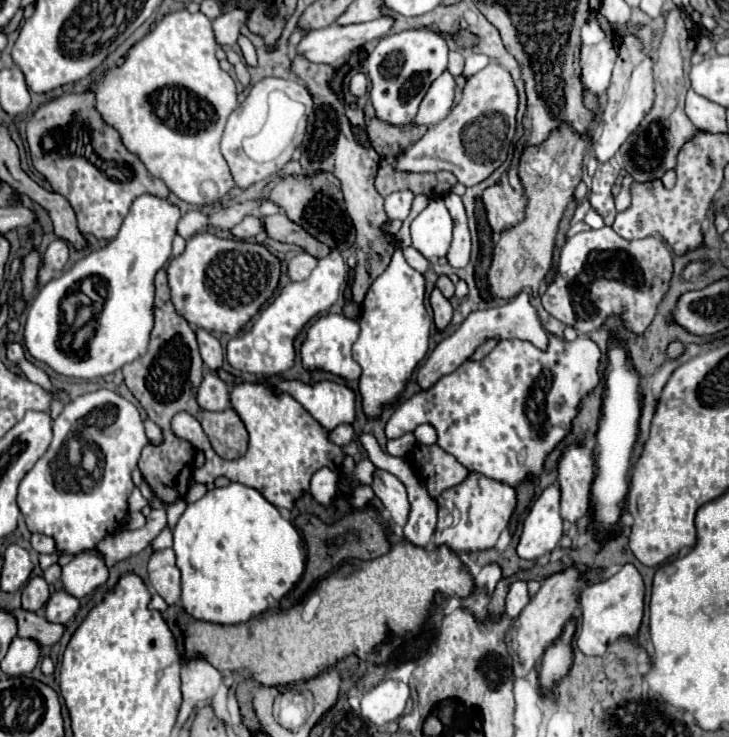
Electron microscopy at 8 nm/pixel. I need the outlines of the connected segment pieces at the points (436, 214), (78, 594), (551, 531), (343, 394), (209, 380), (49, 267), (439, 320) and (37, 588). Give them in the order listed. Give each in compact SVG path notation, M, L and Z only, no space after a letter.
M433 198L429 206L411 222L413 246L427 258L441 258L449 250L453 220L445 210L443 198Z
M87 552L77 554L69 564L65 564L61 574L63 590L75 598L83 598L91 594L107 578L109 578L109 570L105 562L99 556Z
M553 484L541 492L541 496L531 504L527 518L523 520L519 544L517 544L517 556L523 560L537 560L545 552L551 552L563 536L563 520L559 516L559 486Z
M283 376L263 378L263 380L259 380L259 384L267 386L275 394L283 394L285 392L285 394L293 396L327 430L335 430L339 424L343 424L343 422L351 424L355 420L355 392L349 386L345 386L345 384L337 384L337 382L331 382L331 380L305 384L301 380L287 380Z
M205 374L197 386L197 404L203 410L225 410L229 408L229 388L217 374Z
M53 240L43 256L41 268L39 268L39 276L37 276L37 288L45 286L45 282L49 282L51 278L55 278L67 264L69 260L69 248L65 240Z
M433 288L433 290L431 290L431 294L429 294L429 302L431 302L433 314L435 314L435 326L437 326L439 330L443 330L443 328L451 322L453 308L451 308L449 300L439 292L439 288Z
M35 576L27 582L27 586L23 588L23 608L25 610L41 610L49 598L49 586L43 580L43 576Z

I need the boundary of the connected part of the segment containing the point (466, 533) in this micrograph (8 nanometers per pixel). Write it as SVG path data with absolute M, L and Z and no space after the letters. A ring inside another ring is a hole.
M469 472L469 476L453 486L447 488L445 492L441 492L441 496L437 498L439 504L439 522L437 522L437 530L433 534L433 544L447 544L451 550L455 550L457 554L461 550L469 552L469 550L487 550L493 548L499 534L503 532L503 528L507 526L513 510L515 510L515 490L499 480L487 478L483 474L477 472ZM453 510L459 510L459 520L453 522Z

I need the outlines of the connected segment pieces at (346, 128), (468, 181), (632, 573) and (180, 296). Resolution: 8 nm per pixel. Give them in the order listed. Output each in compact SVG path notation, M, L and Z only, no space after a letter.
M297 56L295 60L291 60L289 70L305 82L313 98L313 114L315 114L313 122L309 122L307 126L305 140L301 144L301 158L299 158L301 176L311 176L315 172L329 172L341 182L347 214L351 216L353 226L357 230L357 268L355 268L355 282L353 282L353 300L361 304L373 278L377 278L377 274L381 274L389 266L389 258L397 248L395 238L385 236L385 232L381 230L383 222L387 222L389 218L385 218L383 196L377 194L373 186L373 176L379 170L381 158L373 148L363 148L357 144L351 132L351 124L345 118L343 104L339 102L335 92L329 88L329 80L335 72L333 66L305 62L305 58Z
M489 62L483 70L479 70L477 74L467 78L465 88L463 88L463 96L457 102L457 106L453 106L451 114L443 122L439 122L435 126L429 126L429 130L425 132L425 136L419 142L415 142L405 152L401 152L395 158L393 168L397 172L451 170L461 184L465 184L465 186L479 184L495 168L499 168L501 162L505 160L507 154L501 150L501 144L509 144L515 136L515 112L517 112L517 90L515 90L515 84L513 84L509 72L501 66L497 66L497 62Z
M625 564L615 576L591 584L581 592L581 612L583 612L583 636L577 638L577 646L587 656L603 656L605 644L617 638L635 636L643 620L643 578L633 564Z
M205 232L189 238L185 252L173 258L167 266L171 302L177 314L181 314L191 326L231 336L235 336L273 294L279 284L279 272L279 260L271 256L265 246L225 240Z

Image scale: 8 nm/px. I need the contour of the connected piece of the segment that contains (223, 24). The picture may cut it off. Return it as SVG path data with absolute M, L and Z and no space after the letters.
M231 8L231 10L223 12L219 18L215 18L213 20L213 30L215 30L217 44L221 44L221 46L235 44L241 26L247 22L247 16L249 16L247 10Z

